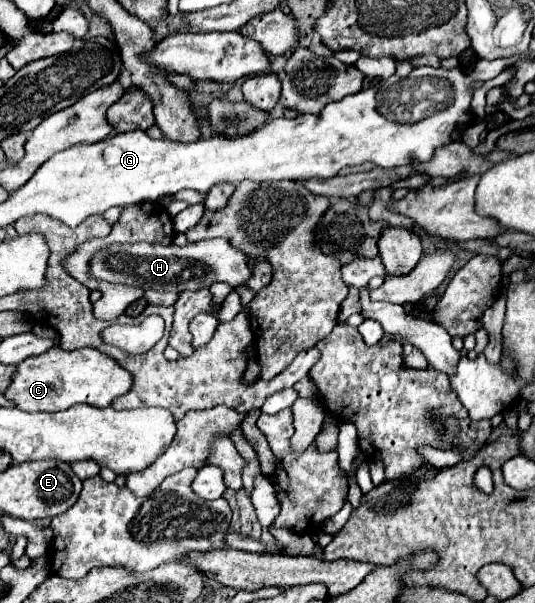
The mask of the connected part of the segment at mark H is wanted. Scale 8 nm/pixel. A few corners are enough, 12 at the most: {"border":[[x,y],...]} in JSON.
{"border":[[226,238],[184,248],[112,244],[90,274],[144,290],[244,286],[248,256]]}

